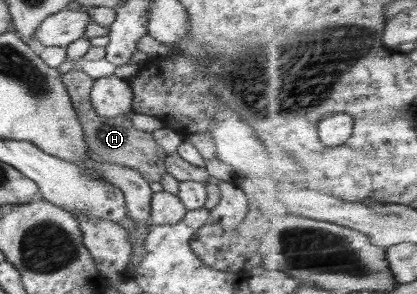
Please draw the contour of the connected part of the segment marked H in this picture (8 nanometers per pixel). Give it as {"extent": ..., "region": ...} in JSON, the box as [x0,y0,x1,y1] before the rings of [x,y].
{"extent":[60,68,167,183],"region":[[[74,68],[74,70],[61,74],[60,78],[71,98],[78,122],[82,126],[84,140],[89,153],[94,154],[102,161],[114,162],[130,167],[138,171],[142,175],[142,178],[149,183],[161,183],[162,178],[167,174],[165,164],[167,154],[156,144],[152,134],[140,131],[134,127],[134,123],[130,121],[127,115],[121,115],[116,118],[107,118],[98,115],[89,97],[95,79],[88,76],[85,72]]]}

